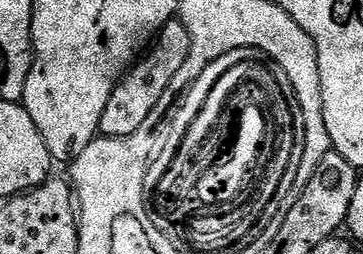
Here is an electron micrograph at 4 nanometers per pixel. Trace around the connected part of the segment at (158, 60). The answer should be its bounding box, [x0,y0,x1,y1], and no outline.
[100,20,190,138]

